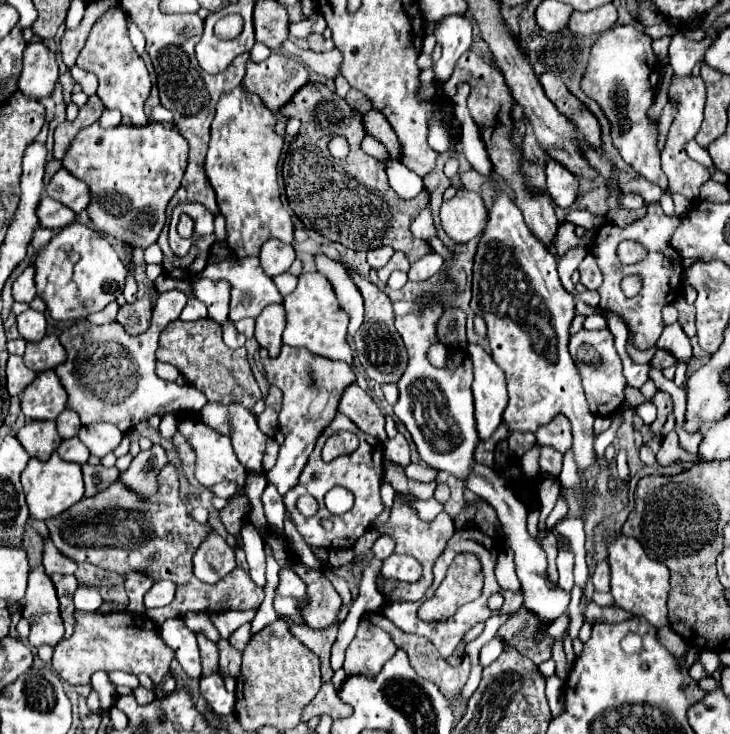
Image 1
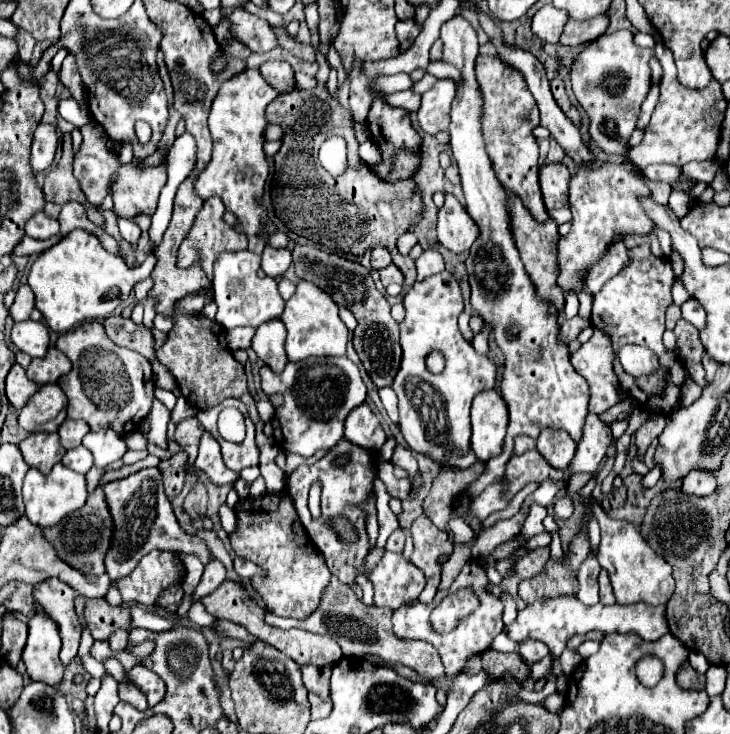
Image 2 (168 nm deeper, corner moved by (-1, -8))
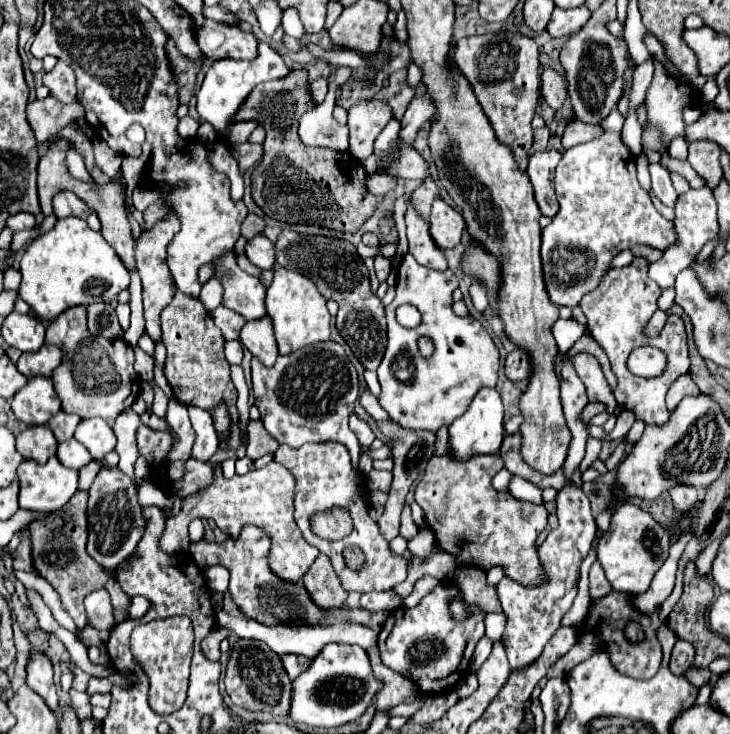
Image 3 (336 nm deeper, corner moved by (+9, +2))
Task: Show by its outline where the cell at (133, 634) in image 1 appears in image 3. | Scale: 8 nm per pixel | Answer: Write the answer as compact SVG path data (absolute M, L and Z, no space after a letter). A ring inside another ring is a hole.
M172 616L166 620L152 620L134 628L130 648L150 678L150 708L158 714L170 714L182 706L188 690L188 674L192 660L194 628L188 616Z

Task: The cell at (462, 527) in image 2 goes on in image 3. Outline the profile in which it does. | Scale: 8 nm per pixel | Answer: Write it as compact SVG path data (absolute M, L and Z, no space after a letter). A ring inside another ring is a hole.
M394 590L388 592L370 592L370 594L362 594L360 598L360 606L368 608L368 610L396 610L400 608L404 602L404 598L400 594L396 594Z

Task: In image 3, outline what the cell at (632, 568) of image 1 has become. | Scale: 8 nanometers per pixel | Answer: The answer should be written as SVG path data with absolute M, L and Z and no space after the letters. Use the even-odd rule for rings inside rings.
M624 502L618 506L618 510L614 510L610 528L600 536L596 554L612 590L640 594L648 590L654 574L668 558L668 548L670 538L662 524L658 524L648 512Z

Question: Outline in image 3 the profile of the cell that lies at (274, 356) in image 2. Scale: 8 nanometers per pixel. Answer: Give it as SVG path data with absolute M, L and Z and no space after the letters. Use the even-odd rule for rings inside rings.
M270 316L246 322L240 332L240 340L252 352L252 356L256 356L264 366L274 366L278 358L278 348Z

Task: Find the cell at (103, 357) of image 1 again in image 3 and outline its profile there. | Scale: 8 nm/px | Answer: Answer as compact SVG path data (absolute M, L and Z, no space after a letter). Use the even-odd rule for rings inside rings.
M74 306L62 312L46 330L46 342L60 346L64 358L52 372L54 388L62 402L64 412L78 414L80 418L102 418L114 426L116 416L134 404L140 390L138 374L134 372L134 352L124 340L106 340L92 336L86 328L86 308Z

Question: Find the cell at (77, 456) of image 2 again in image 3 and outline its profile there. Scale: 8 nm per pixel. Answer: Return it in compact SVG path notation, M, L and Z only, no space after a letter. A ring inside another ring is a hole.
M70 438L58 446L58 460L68 468L80 470L82 466L86 466L92 460L92 456L76 438Z

